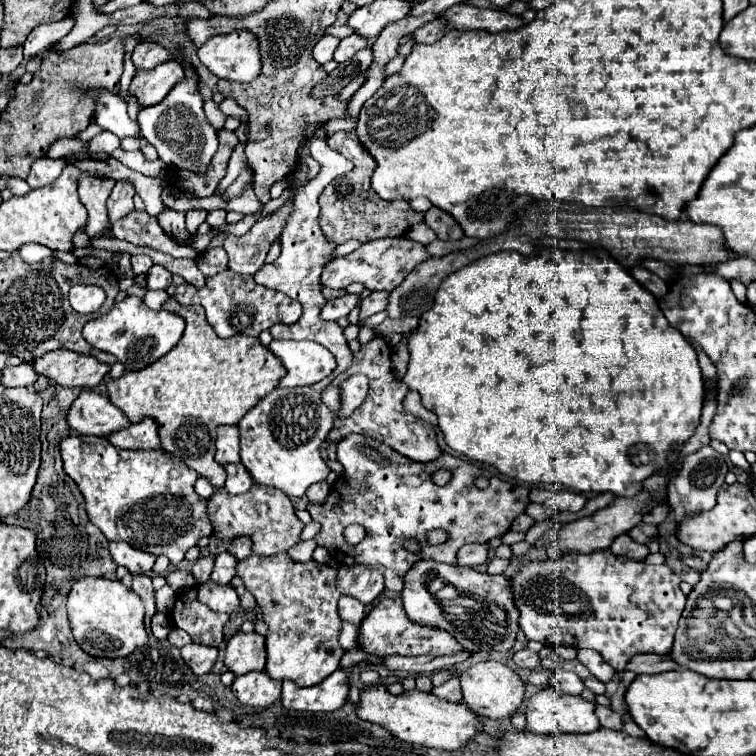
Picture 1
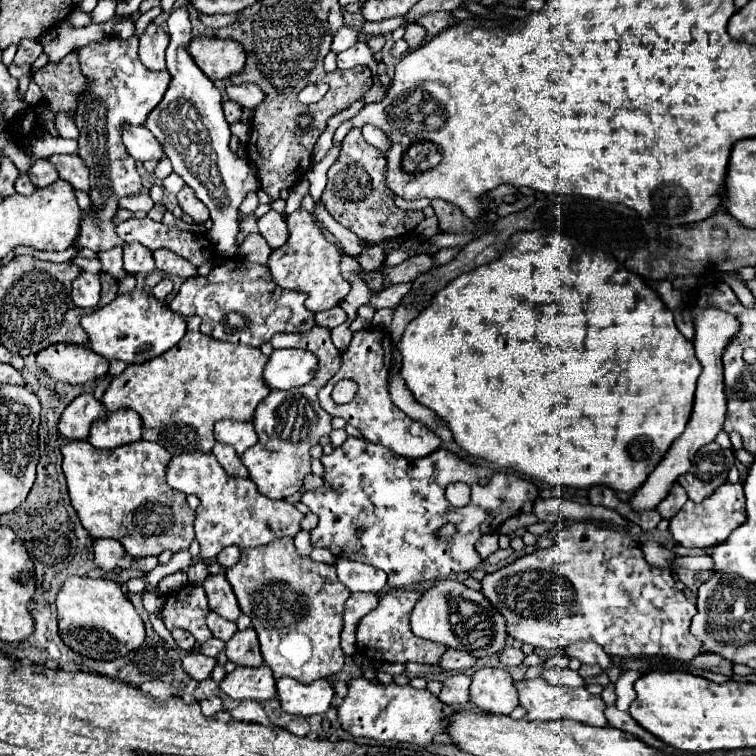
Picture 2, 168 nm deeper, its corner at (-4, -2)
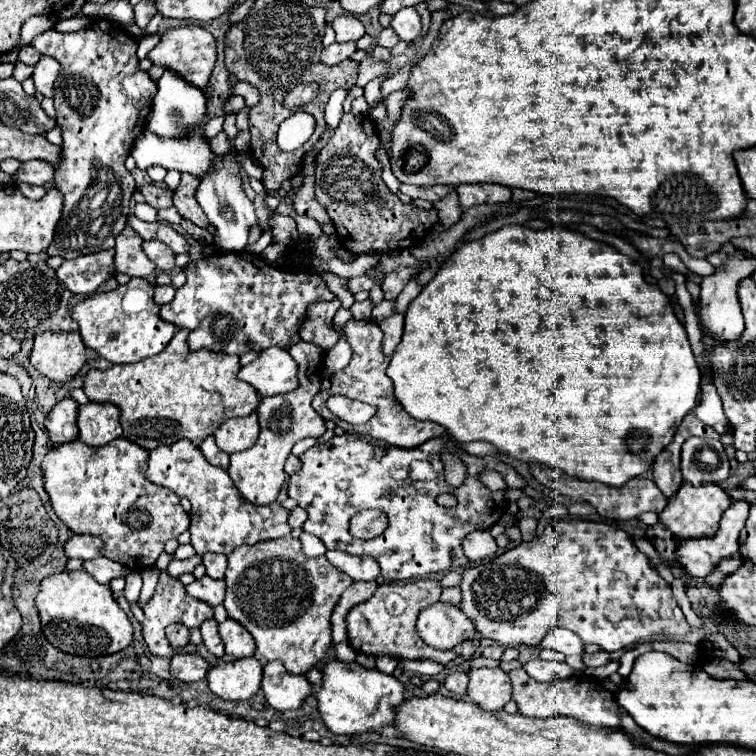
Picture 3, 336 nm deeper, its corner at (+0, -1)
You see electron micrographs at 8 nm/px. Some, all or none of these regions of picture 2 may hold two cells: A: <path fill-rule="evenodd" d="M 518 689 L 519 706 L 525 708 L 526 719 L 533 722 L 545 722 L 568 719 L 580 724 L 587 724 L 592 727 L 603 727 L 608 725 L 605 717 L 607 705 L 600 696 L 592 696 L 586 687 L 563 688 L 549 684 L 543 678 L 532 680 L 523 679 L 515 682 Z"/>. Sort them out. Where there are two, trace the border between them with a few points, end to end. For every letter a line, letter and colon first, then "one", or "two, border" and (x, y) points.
A: one

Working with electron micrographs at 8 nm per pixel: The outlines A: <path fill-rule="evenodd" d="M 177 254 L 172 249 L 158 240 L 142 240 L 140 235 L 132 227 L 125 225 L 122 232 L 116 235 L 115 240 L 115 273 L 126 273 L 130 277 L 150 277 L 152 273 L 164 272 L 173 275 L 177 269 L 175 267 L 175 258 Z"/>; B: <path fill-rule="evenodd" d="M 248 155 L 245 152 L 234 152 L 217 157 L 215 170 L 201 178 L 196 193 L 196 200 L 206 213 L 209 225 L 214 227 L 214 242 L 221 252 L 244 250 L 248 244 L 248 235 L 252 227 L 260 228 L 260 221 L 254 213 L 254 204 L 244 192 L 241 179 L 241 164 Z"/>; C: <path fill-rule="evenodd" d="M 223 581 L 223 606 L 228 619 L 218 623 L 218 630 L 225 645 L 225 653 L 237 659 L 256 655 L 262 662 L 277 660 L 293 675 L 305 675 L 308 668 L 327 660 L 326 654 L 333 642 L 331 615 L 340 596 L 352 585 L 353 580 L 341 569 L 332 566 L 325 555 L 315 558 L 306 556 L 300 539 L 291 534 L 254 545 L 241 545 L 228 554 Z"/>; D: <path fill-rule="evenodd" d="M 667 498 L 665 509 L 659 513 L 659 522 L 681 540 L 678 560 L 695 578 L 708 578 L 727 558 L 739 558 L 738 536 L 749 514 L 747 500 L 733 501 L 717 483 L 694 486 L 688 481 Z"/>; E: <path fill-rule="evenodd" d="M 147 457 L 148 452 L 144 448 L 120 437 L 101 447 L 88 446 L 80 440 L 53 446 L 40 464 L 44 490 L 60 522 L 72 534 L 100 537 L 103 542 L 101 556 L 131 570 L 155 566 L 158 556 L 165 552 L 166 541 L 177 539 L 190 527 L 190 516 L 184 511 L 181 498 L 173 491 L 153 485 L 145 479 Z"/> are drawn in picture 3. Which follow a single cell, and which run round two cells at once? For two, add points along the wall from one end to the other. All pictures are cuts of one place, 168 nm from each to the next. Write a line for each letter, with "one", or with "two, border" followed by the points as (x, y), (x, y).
A: two, border (143, 240), (140, 243), (141, 250), (154, 263), (157, 271)
B: one
C: two, border (228, 617), (239, 622), (249, 632), (256, 645), (256, 654)
D: two, border (733, 501), (720, 517), (714, 534), (681, 540)
E: one

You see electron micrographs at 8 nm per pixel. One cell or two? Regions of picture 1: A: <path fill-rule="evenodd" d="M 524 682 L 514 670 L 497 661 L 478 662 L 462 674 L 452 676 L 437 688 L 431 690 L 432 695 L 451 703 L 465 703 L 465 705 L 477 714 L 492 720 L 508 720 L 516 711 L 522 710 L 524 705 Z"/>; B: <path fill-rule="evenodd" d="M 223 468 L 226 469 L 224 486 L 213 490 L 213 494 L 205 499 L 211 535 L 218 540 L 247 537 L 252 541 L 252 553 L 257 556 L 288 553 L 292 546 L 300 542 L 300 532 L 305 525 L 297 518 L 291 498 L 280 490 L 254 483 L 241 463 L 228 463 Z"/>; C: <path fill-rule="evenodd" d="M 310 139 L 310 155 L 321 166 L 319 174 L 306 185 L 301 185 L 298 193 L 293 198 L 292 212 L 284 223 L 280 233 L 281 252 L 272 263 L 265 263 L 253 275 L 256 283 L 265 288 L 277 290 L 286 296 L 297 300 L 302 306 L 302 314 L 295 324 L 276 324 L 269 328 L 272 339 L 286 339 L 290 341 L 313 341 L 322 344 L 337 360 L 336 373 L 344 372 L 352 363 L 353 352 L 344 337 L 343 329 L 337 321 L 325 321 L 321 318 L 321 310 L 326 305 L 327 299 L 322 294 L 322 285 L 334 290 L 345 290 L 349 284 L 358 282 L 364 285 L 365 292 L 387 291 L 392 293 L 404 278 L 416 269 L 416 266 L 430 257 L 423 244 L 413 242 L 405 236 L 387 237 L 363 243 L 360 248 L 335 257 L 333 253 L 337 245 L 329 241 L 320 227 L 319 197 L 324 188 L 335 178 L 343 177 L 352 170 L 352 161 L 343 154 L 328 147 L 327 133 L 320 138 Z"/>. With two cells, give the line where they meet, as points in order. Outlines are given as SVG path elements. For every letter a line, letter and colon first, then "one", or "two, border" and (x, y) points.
A: two, border (458, 674), (460, 688), (462, 701)
B: two, border (255, 483), (246, 491), (237, 494), (232, 494), (223, 487)
C: two, border (335, 259), (322, 270), (320, 275), (322, 284)

